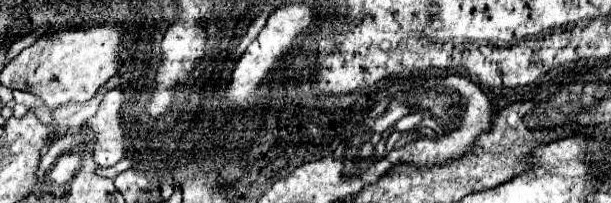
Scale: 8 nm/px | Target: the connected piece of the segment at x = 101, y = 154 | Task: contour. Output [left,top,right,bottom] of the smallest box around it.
[86,89,128,167]

